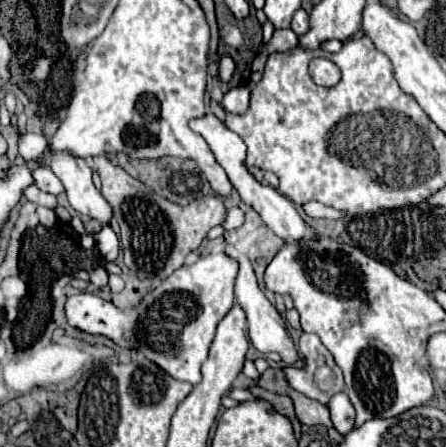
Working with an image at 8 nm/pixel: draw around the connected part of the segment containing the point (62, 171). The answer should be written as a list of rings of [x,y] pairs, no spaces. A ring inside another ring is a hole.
[[[49,147],[47,161],[49,169],[61,179],[69,197],[69,205],[81,215],[95,217],[107,225],[111,219],[111,205],[95,189],[91,181],[93,171],[87,161],[77,155],[69,155],[69,151],[49,151]]]

